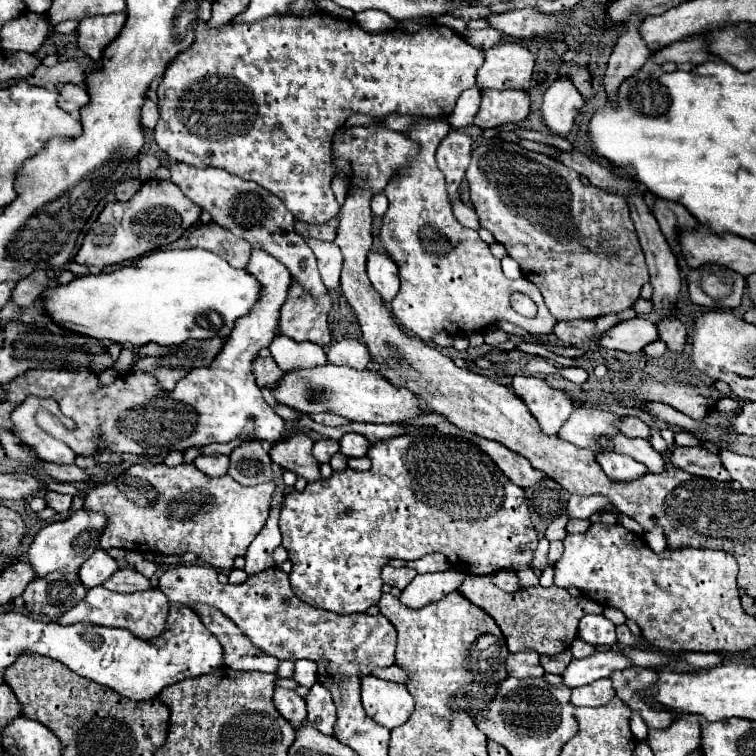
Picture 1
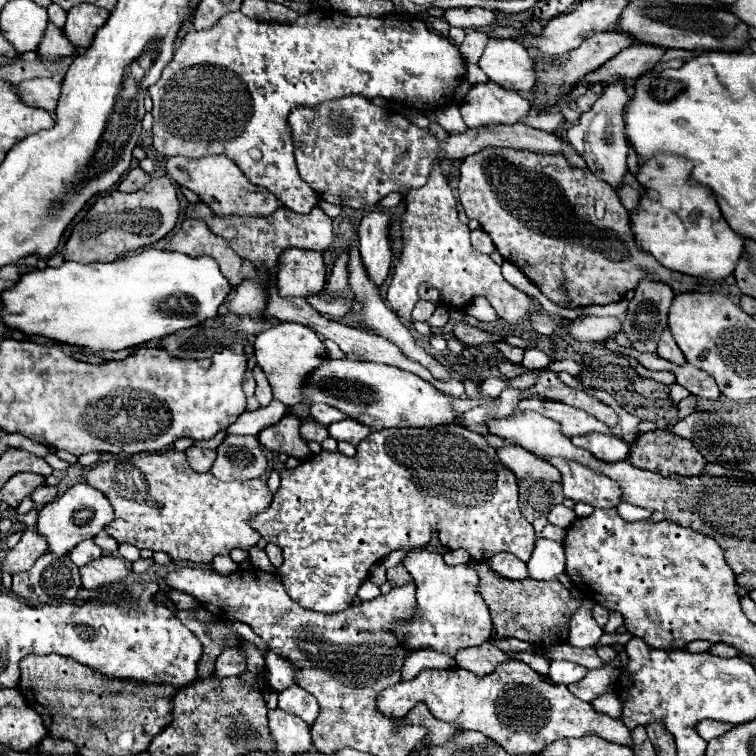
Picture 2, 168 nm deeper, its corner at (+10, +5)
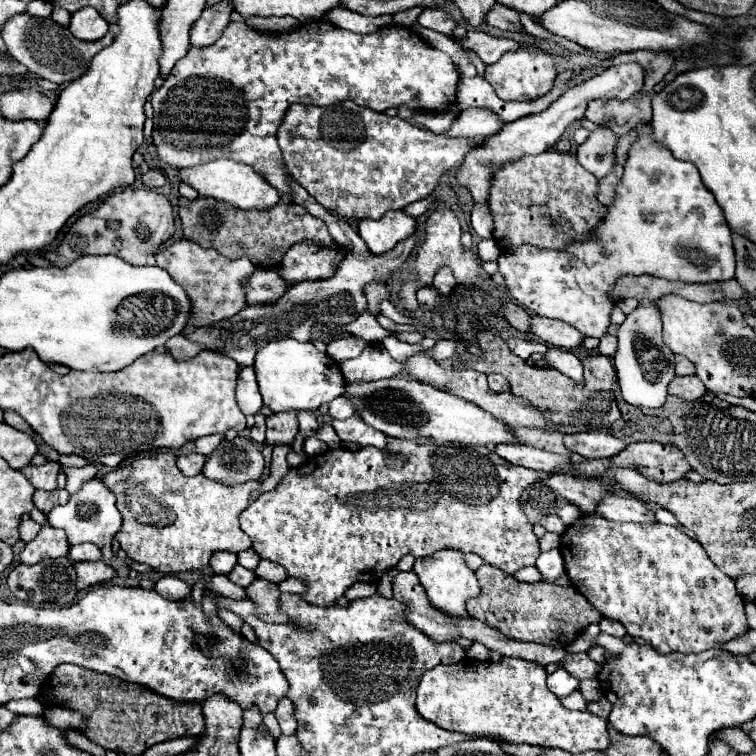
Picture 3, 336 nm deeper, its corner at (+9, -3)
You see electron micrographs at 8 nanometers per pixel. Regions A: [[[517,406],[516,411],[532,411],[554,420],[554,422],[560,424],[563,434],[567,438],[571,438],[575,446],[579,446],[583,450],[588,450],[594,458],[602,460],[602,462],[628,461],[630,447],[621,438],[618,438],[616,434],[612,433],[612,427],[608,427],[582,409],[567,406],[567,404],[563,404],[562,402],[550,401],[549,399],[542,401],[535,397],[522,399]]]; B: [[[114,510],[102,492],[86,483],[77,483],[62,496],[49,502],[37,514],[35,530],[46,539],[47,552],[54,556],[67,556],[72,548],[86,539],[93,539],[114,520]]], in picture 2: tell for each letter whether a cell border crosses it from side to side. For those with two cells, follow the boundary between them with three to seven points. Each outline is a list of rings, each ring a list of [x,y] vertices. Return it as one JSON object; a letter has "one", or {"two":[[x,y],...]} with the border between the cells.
{"A":{"two":[[615,436],[609,433],[591,431],[584,435],[575,435],[571,438]]},"B":"one"}

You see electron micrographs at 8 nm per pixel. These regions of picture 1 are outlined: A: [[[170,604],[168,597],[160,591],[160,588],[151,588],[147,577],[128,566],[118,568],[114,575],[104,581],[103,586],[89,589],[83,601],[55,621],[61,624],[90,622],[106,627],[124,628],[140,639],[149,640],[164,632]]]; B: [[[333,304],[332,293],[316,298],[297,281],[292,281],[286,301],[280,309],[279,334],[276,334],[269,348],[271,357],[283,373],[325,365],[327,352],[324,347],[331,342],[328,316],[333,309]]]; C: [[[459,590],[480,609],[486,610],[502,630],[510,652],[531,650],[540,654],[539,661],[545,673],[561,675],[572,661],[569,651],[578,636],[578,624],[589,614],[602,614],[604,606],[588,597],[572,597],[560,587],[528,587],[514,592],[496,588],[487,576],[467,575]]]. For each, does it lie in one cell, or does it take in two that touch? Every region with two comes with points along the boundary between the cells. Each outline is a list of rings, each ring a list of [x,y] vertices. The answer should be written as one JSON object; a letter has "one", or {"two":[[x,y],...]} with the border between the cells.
{"A":{"two":[[103,587],[123,593],[151,588]]},"B":{"two":[[279,334],[290,336],[294,340],[316,342],[323,347]]},"C":{"two":[[568,650],[566,649],[555,654],[542,653],[540,655]]}}

